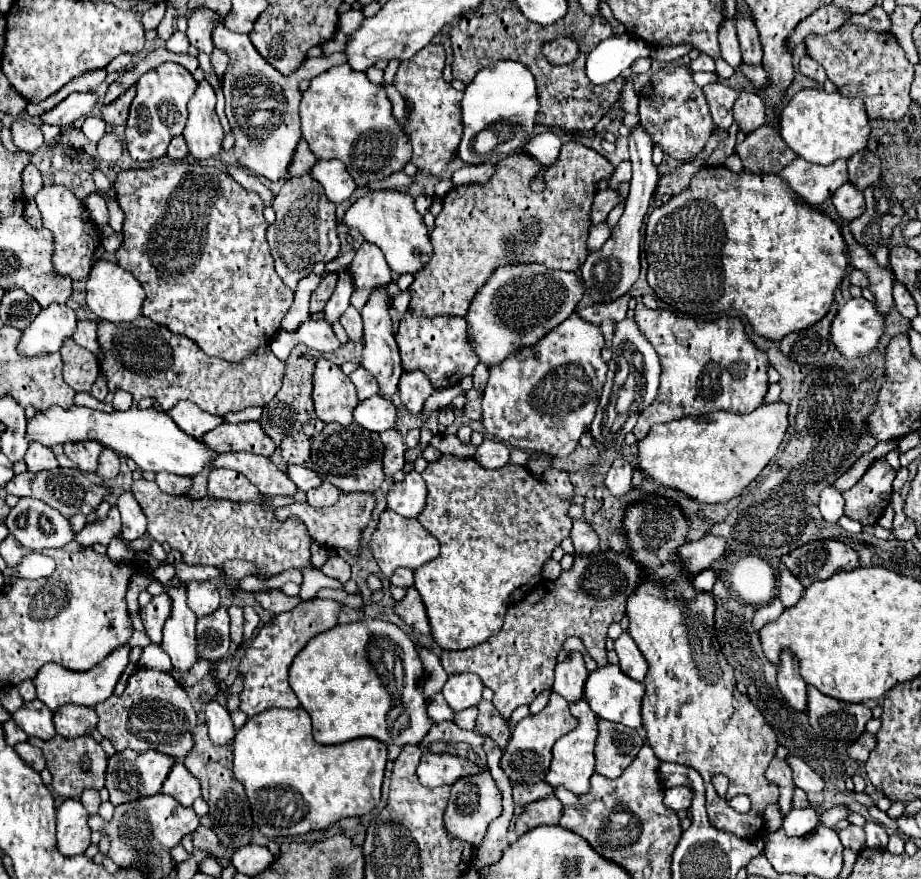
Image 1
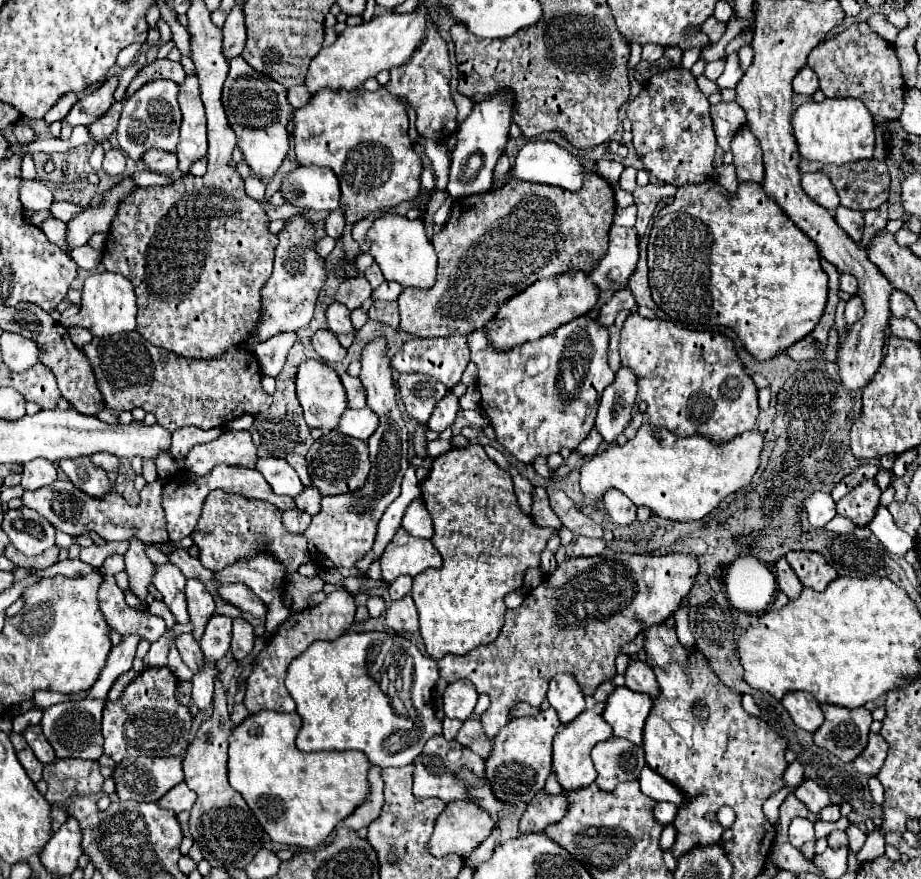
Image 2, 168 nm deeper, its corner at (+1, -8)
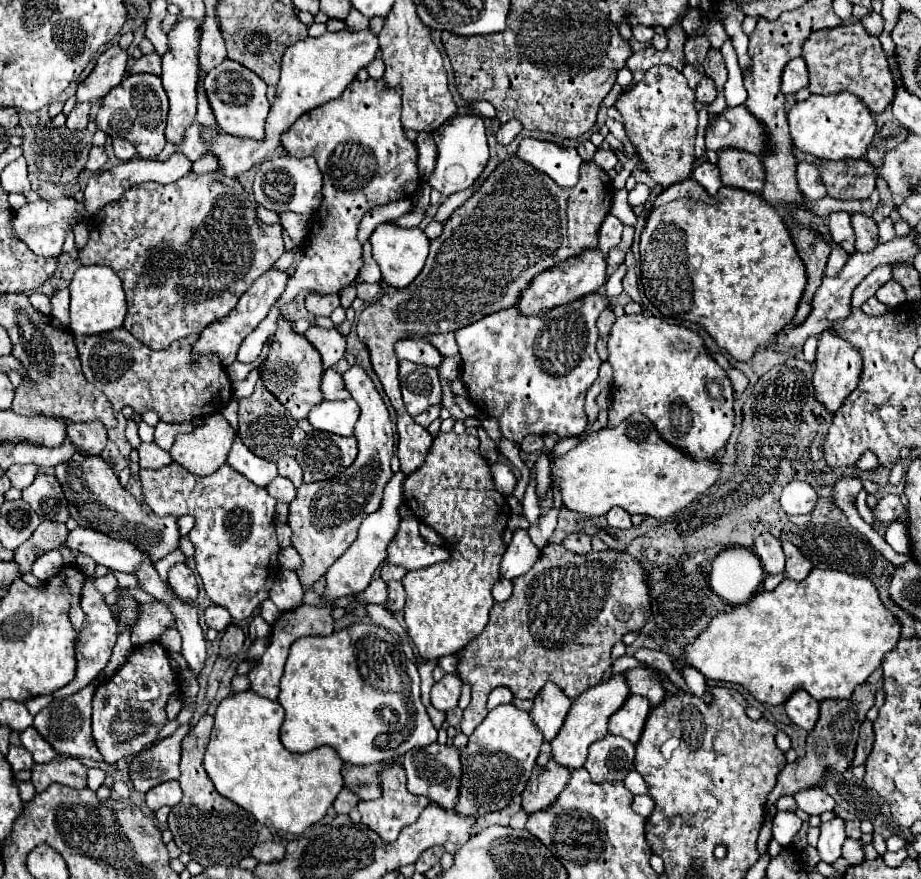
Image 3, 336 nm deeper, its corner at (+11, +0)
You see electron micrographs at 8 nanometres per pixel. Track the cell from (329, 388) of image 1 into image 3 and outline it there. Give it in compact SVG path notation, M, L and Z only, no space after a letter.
M283 316L279 318L279 328L275 332L273 348L265 360L261 370L261 378L265 386L279 398L279 402L291 412L295 420L307 418L309 410L323 402L323 392L321 392L321 378L323 378L323 364L319 358L319 352L299 334L291 330L291 322L285 320Z

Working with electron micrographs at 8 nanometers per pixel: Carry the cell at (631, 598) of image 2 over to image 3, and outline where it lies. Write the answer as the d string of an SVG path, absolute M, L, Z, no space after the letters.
M547 544L541 548L535 566L513 580L513 594L509 600L491 608L491 620L483 634L473 638L457 652L457 674L471 686L471 702L463 710L461 732L471 736L475 726L487 716L487 696L497 686L507 686L515 698L535 698L547 680L555 682L573 700L601 682L603 674L611 670L611 648L631 630L641 630L651 618L649 574L641 562L627 552L603 550L589 554L573 554L561 544Z

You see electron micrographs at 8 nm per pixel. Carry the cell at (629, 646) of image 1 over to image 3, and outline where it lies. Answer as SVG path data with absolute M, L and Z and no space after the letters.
M633 668L633 670L625 670L625 680L627 686L633 694L641 694L645 698L649 698L651 706L657 706L663 696L665 696L665 688L661 686L661 680L655 678L649 670L645 668Z

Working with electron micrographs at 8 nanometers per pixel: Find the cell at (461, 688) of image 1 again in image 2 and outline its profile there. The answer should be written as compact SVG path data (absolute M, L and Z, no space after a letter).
M455 680L443 694L443 710L447 718L467 720L477 704L477 690L469 680Z

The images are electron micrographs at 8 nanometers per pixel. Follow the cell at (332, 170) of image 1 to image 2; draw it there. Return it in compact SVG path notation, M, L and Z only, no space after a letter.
M297 166L283 176L279 192L287 204L305 210L337 210L339 182L333 170L321 166Z

